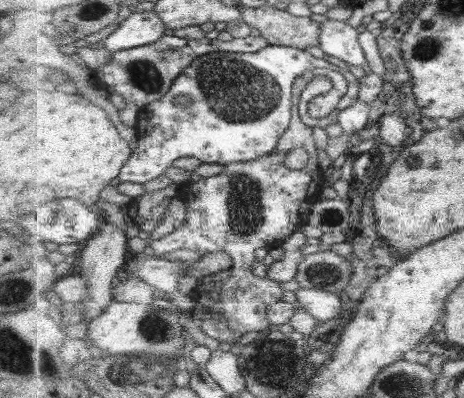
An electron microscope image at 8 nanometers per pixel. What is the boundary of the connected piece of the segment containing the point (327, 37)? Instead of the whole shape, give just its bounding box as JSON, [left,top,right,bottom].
[321,20,367,65]

